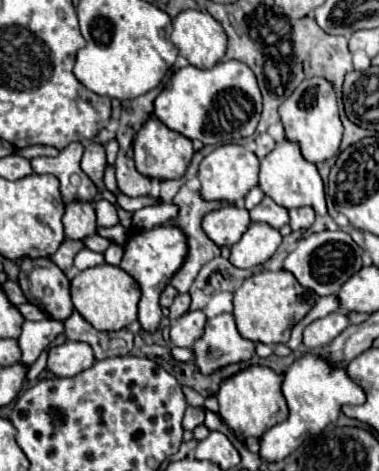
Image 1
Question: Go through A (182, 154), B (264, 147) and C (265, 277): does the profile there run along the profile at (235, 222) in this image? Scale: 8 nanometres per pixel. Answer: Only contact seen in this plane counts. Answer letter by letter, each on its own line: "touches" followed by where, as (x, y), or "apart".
A: apart
B: apart
C: apart

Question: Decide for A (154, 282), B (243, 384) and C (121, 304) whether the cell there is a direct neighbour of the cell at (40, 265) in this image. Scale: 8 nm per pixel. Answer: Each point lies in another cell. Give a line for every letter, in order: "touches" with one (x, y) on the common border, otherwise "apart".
A: apart
B: apart
C: touches (70, 294)

